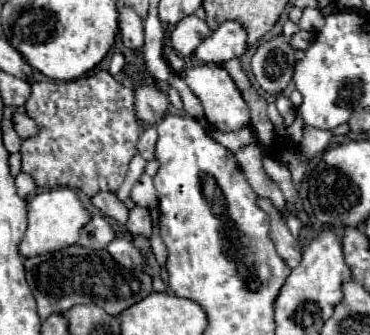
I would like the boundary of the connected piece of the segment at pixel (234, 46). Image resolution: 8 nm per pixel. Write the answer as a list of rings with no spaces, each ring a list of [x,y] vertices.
[[[224,22],[224,24],[220,24],[218,30],[212,32],[212,36],[208,36],[196,48],[194,54],[202,62],[222,64],[232,58],[244,56],[246,50],[248,50],[248,42],[246,42],[246,30],[242,28],[242,24]]]

